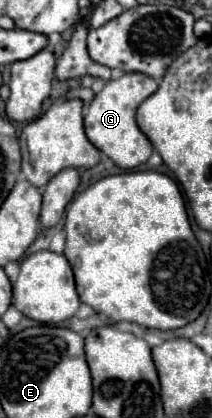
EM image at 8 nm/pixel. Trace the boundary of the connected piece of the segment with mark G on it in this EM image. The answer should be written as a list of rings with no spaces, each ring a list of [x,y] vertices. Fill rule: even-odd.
[[[129,72],[117,80],[109,80],[105,88],[93,98],[89,112],[85,116],[85,134],[89,142],[103,154],[107,154],[119,168],[131,170],[145,164],[153,152],[147,136],[137,128],[135,110],[137,106],[157,90],[157,82],[145,74]]]

